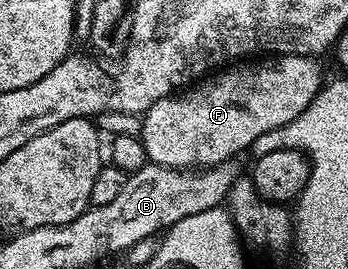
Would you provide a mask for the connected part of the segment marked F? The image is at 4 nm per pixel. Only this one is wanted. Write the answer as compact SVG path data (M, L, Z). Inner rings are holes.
M274 55L269 59L254 59L249 63L234 63L229 67L223 68L221 71L215 71L202 78L201 81L181 90L181 92L172 93L169 97L160 99L156 103L152 103L152 107L141 118L142 130L140 136L142 138L142 146L146 152L146 159L149 164L163 165L169 169L184 169L187 171L197 171L199 169L209 169L212 165L219 165L225 161L237 158L237 153L245 151L249 145L257 143L261 137L266 137L269 133L277 134L288 123L292 123L292 119L296 119L308 107L308 103L312 103L312 99L322 90L324 84L324 76L322 77L322 65L318 57L305 57L304 55Z

